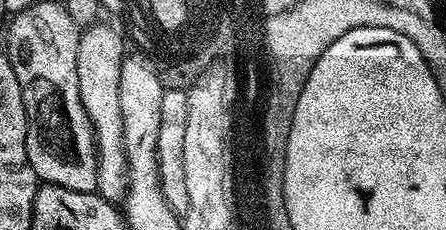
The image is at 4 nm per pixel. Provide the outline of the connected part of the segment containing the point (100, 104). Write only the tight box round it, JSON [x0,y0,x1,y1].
[77,22,127,202]

